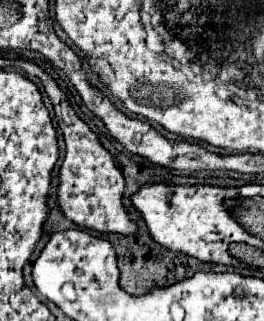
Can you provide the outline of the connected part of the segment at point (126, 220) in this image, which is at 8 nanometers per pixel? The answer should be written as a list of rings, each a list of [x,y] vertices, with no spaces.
[[[56,115],[58,125],[64,135],[66,155],[58,175],[56,203],[60,211],[82,229],[94,229],[100,233],[120,233],[136,235],[138,223],[128,215],[122,197],[126,191],[126,181],[112,161],[112,155],[100,145],[98,137],[78,115]]]

